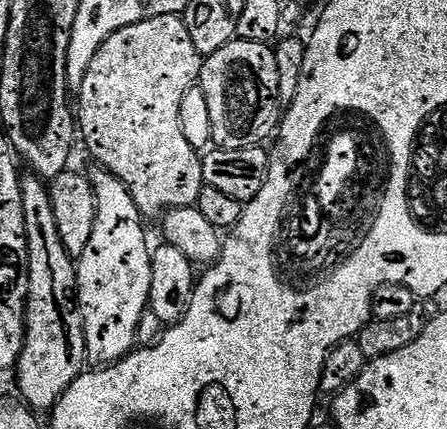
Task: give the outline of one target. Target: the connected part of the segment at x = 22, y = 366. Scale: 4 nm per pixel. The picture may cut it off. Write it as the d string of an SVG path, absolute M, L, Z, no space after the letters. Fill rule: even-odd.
M30 172L21 179L22 207L26 225L26 243L30 257L30 295L26 301L26 343L16 367L21 401L35 411L53 411L64 392L87 369L86 337L82 327L82 314L76 297L76 262L64 248L56 228L56 212L52 212L50 187L37 174Z

